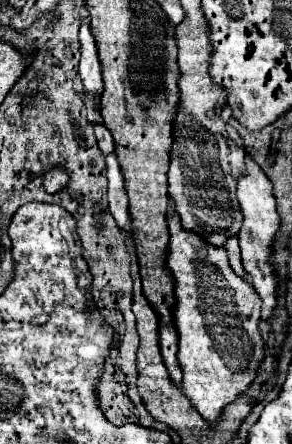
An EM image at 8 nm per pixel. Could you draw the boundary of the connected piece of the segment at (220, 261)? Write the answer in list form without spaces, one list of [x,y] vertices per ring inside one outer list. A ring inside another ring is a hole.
[[[170,202],[170,246],[168,246],[168,266],[176,278],[176,330],[180,336],[178,342],[178,362],[184,372],[184,394],[190,404],[202,414],[208,424],[216,424],[222,410],[234,402],[240,394],[244,394],[250,384],[256,380],[260,372],[260,362],[264,360],[264,340],[258,330],[260,322],[260,306],[262,300],[258,292],[246,284],[230,266],[228,254],[224,248],[210,246],[198,234],[182,228],[178,214],[174,212],[174,204]]]

